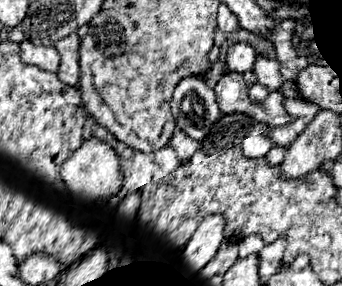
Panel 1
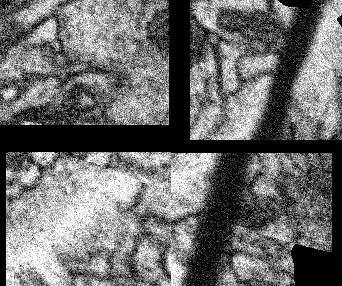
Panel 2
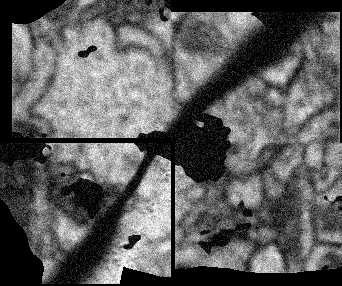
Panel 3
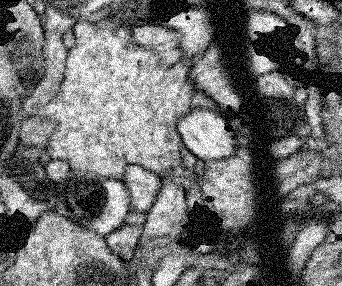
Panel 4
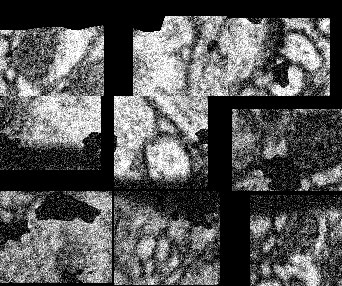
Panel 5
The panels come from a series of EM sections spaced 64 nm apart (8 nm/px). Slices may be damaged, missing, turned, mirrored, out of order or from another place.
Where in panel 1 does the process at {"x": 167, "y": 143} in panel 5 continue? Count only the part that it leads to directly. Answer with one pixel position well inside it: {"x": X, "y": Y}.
{"x": 91, "y": 173}

